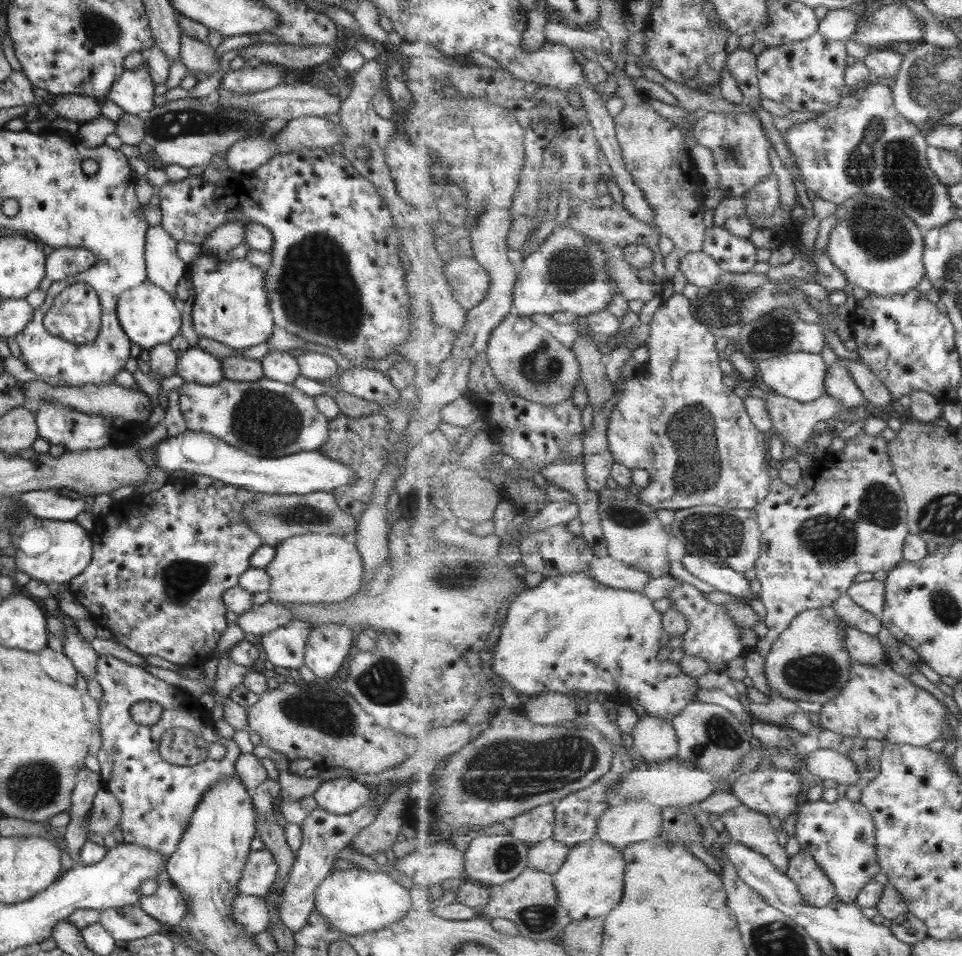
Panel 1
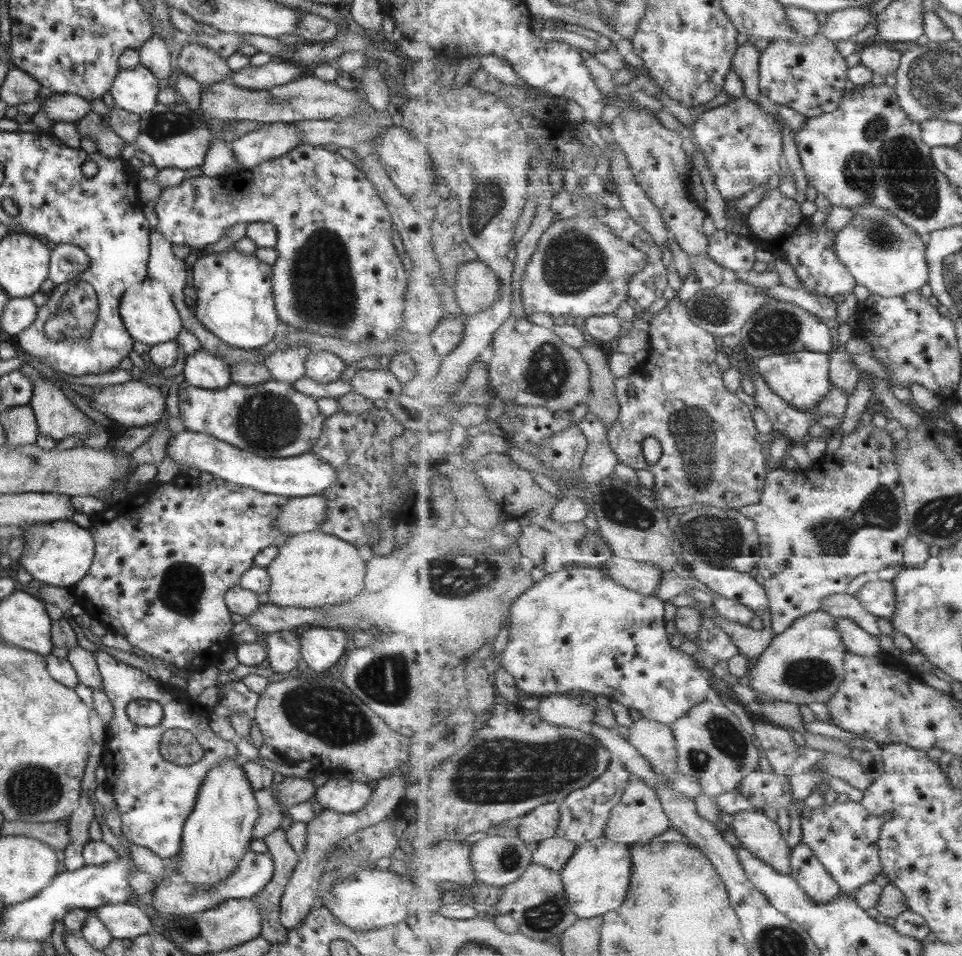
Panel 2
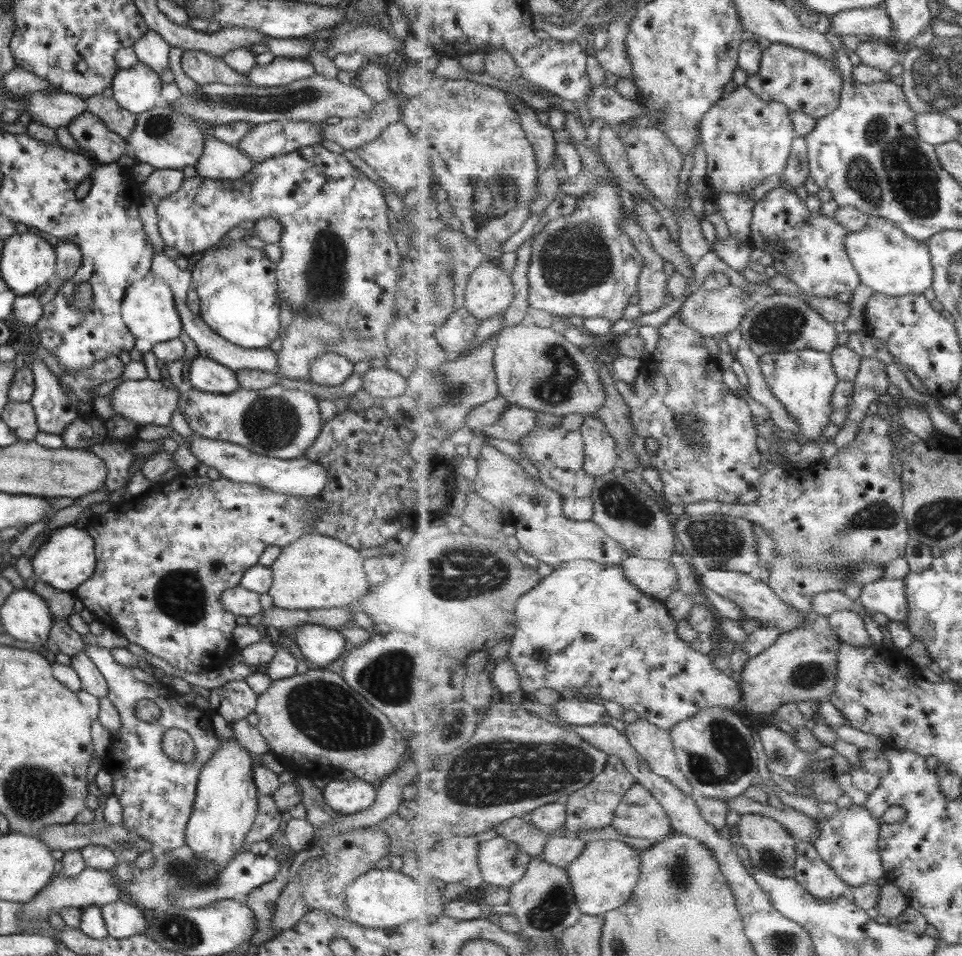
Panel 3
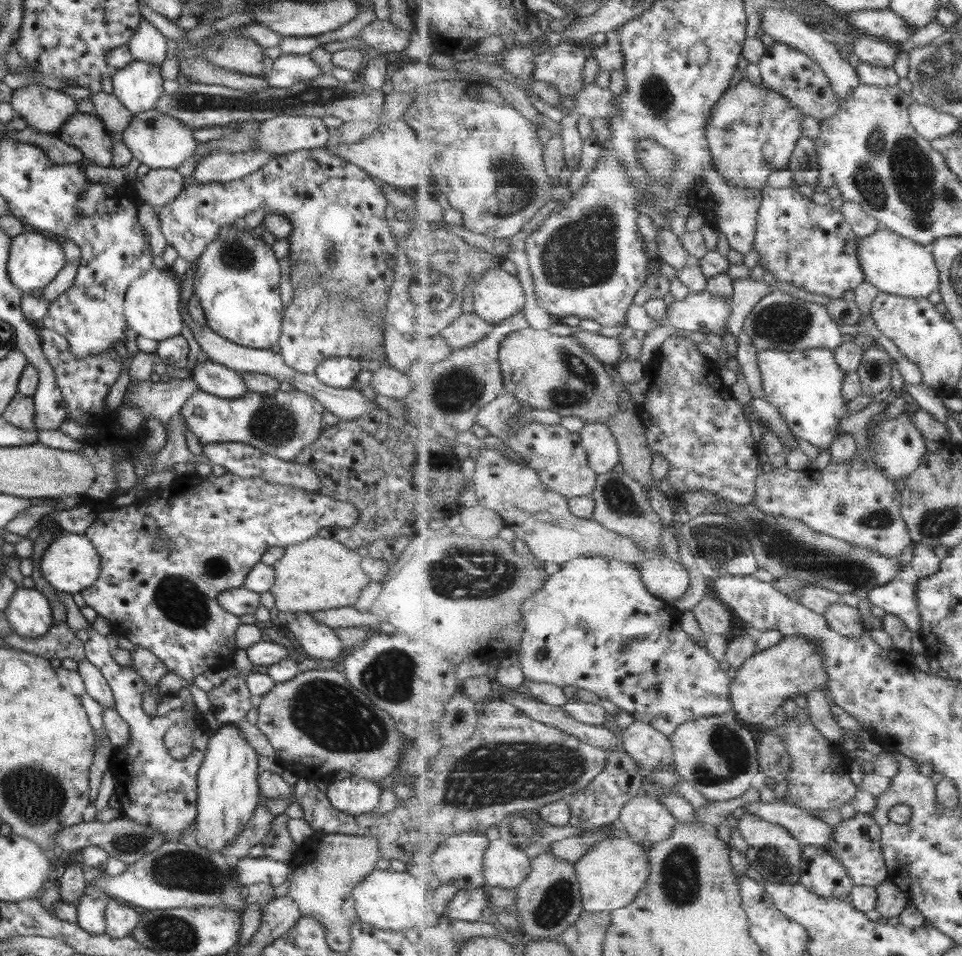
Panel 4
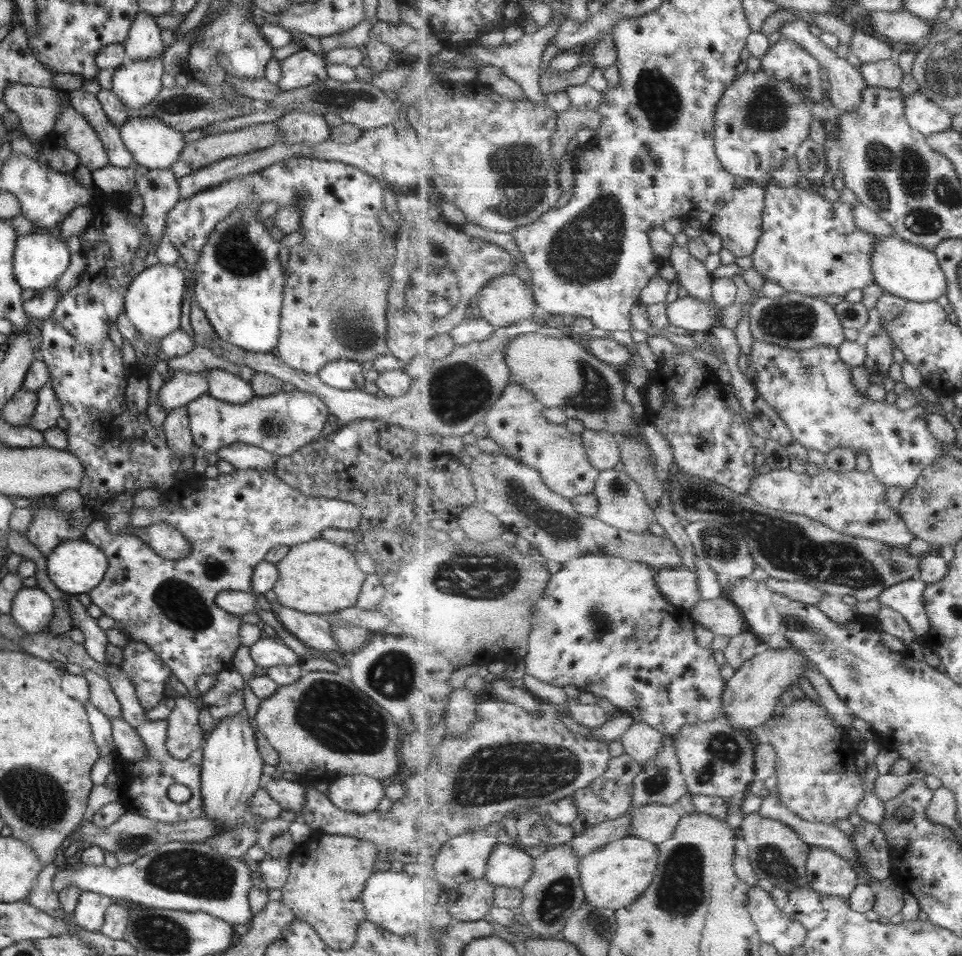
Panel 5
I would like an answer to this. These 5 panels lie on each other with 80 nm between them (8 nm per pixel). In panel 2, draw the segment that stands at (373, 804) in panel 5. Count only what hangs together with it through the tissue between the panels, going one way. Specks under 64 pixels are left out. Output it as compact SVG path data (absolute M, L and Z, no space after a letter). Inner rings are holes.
M329 779L317 787L314 799L327 809L339 814L354 813L372 794L372 785L345 779Z

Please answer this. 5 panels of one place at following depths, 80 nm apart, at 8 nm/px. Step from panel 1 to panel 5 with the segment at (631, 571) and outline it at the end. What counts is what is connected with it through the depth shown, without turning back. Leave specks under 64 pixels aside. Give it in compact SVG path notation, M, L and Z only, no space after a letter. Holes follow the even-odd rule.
M660 568L657 572L657 585L669 602L685 609L695 608L702 600L698 576L687 568Z

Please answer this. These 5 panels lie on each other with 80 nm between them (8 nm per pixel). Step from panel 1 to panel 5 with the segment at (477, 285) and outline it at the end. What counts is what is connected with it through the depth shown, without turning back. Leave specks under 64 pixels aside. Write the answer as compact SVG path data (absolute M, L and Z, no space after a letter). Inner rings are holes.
M513 274L492 278L477 301L480 315L497 327L531 320L541 311L534 291Z

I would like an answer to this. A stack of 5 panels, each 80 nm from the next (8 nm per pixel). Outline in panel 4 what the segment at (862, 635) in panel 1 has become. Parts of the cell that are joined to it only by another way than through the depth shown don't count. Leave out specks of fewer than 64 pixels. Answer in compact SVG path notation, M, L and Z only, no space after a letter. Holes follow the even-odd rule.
M836 602L829 610L825 611L825 619L829 627L843 636L861 636L865 634L863 618L859 608L848 606L843 602Z

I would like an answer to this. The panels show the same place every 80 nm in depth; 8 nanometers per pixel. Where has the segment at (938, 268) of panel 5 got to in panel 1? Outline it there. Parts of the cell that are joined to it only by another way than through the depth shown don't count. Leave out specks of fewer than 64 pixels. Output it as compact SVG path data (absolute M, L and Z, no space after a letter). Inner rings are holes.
M869 193L851 197L838 206L839 224L831 231L826 252L848 276L848 281L879 296L907 294L917 288L923 276L927 276L925 239L920 226L893 202Z

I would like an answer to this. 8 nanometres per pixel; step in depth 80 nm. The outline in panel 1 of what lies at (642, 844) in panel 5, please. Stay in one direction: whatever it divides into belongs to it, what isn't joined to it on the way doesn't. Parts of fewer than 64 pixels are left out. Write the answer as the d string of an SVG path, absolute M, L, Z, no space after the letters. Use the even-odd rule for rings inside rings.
M599 838L571 846L566 861L555 874L560 906L569 910L573 921L605 918L621 904L625 892L626 866L623 850Z

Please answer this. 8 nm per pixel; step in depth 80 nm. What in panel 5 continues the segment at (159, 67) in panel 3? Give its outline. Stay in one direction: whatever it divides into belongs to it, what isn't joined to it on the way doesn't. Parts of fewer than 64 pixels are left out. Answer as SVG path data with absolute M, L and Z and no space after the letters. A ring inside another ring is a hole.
M138 11L135 20L130 24L127 38L122 43L126 60L143 61L160 56L164 46L159 31L151 15Z

